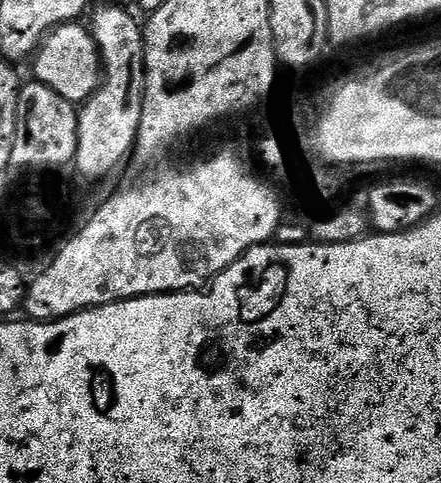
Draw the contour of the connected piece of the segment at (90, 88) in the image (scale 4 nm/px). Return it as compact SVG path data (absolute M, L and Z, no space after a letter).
M72 22L51 29L33 57L34 79L40 84L49 86L49 90L61 94L61 98L76 106L90 100L92 94L99 88L103 74L99 47L95 45L95 39L91 37L90 31L84 25L82 28L81 25L82 23Z

